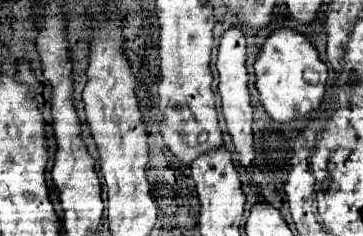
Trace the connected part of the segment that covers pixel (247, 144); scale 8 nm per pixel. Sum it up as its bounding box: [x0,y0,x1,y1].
[217,27,255,173]

